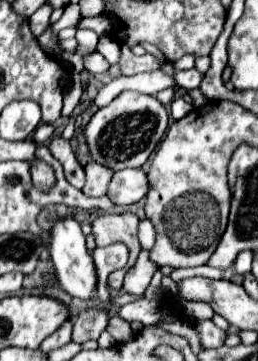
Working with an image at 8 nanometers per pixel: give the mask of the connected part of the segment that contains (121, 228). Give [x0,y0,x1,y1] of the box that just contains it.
[93,215,141,273]

